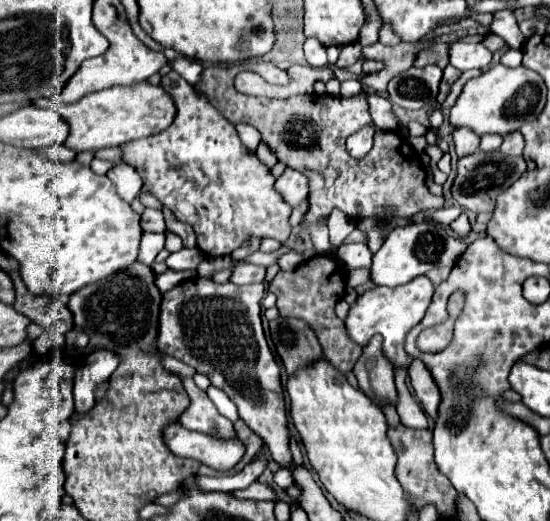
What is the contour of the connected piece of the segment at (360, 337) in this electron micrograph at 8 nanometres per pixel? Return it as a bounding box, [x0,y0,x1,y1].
[345,276,435,370]

